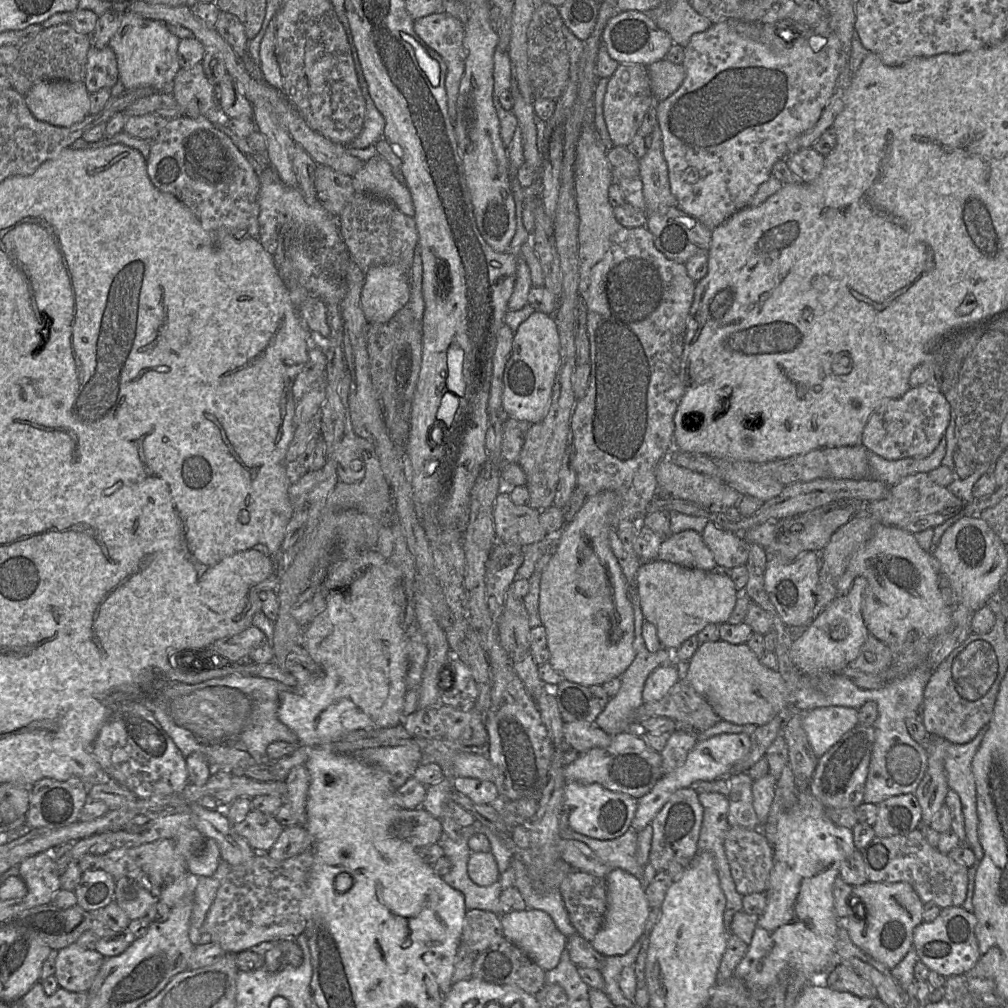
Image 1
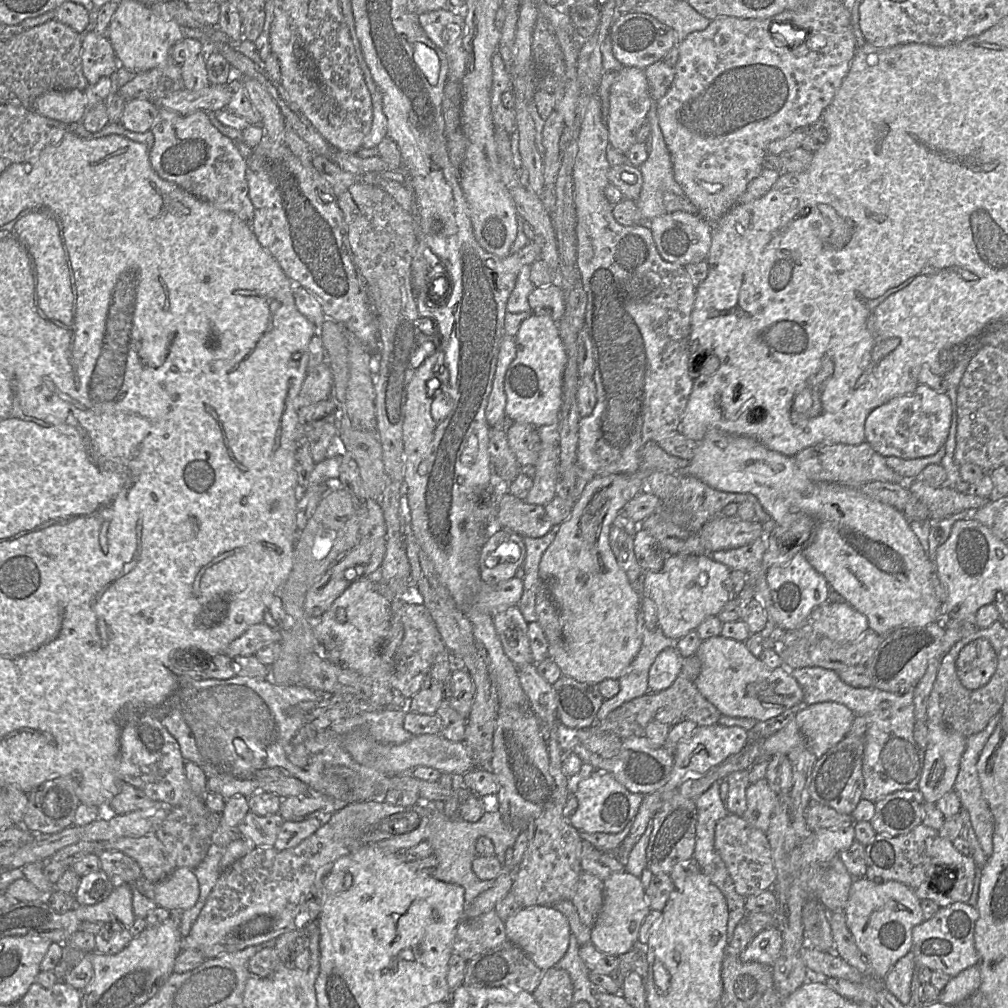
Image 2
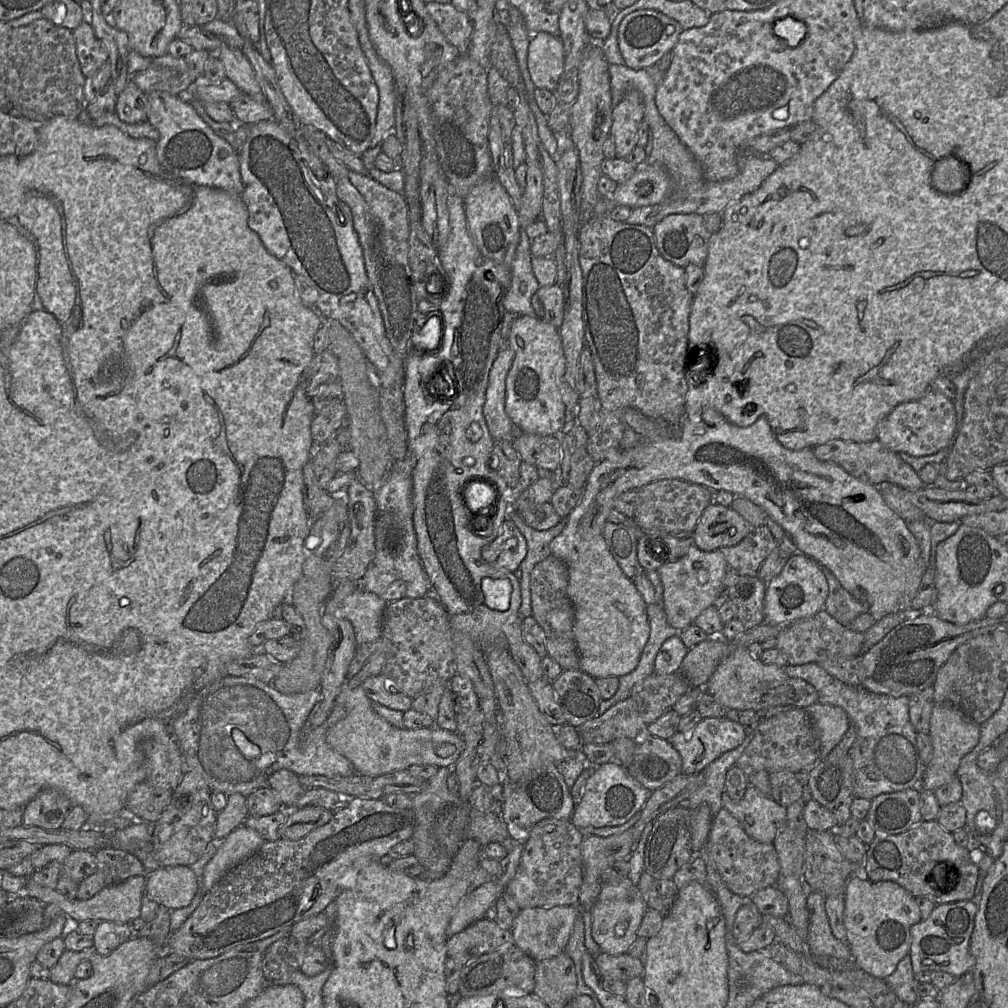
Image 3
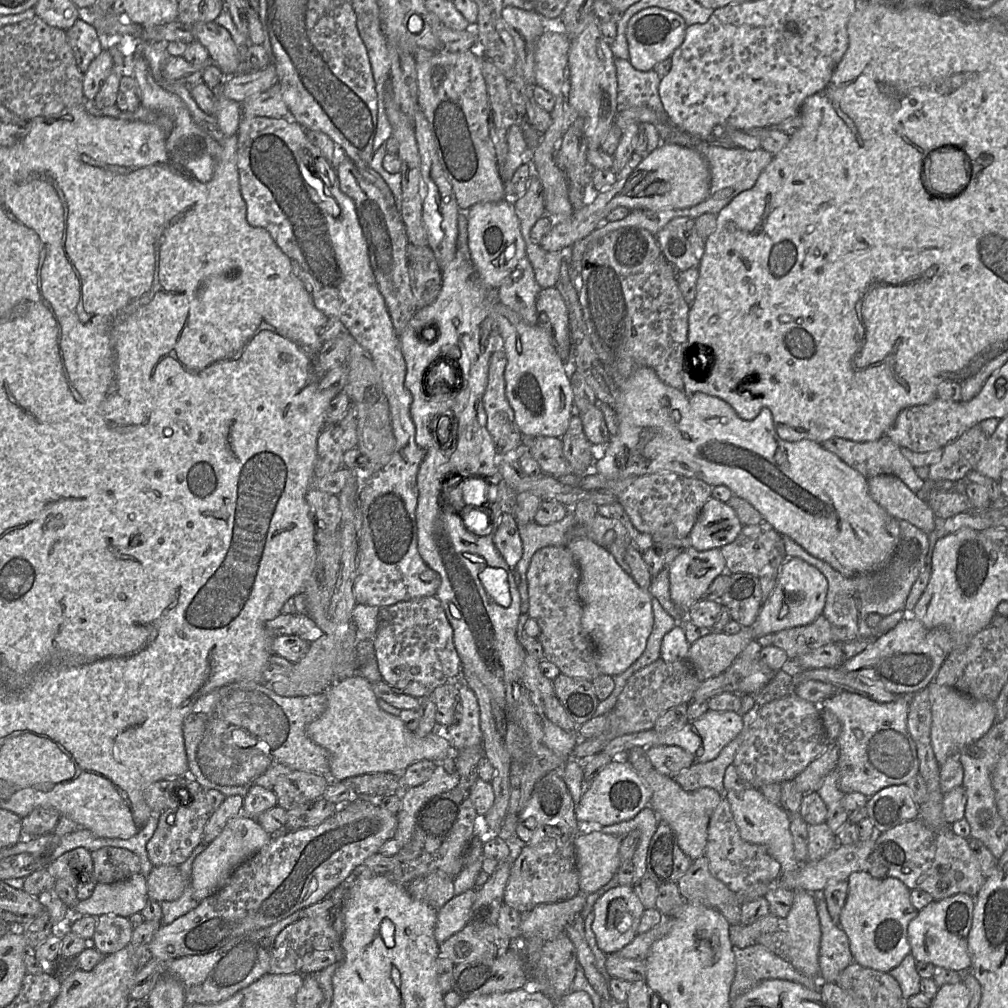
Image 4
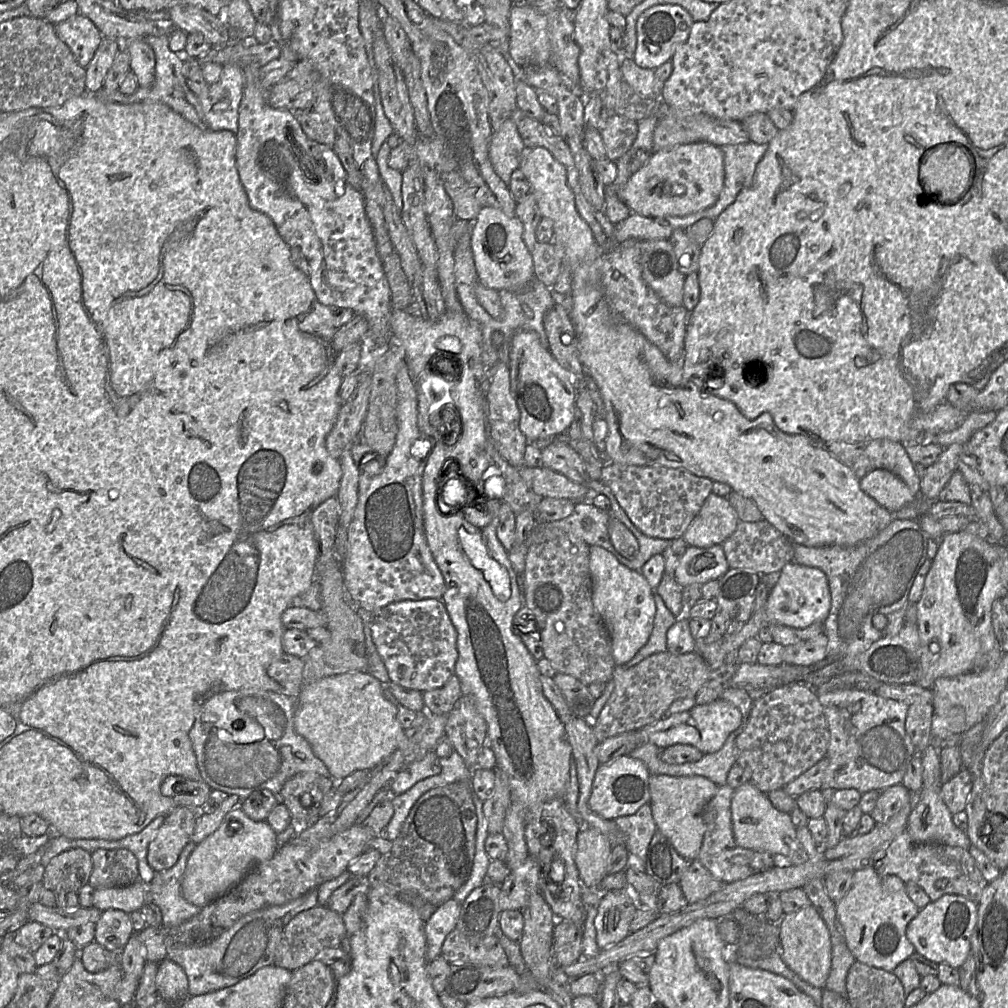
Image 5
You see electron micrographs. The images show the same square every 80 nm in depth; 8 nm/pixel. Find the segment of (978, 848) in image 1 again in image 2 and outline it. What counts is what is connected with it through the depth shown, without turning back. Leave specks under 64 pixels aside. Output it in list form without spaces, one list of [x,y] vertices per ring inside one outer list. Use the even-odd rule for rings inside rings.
[[[1000,712],[992,717],[983,730],[967,738],[966,748],[960,760],[959,771],[955,778],[953,790],[960,799],[961,807],[963,807],[969,815],[969,820],[979,844],[986,856],[990,857],[993,853],[993,829],[994,818],[990,811],[989,805],[983,796],[982,788],[979,782],[978,772],[976,768],[979,754],[982,751],[987,740],[995,730],[1000,720]]]

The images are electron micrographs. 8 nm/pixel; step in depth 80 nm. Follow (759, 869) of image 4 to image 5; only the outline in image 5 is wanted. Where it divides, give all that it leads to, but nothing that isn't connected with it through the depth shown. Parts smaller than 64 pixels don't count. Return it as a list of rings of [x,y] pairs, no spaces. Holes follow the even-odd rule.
[[[727,784],[717,786],[716,794],[704,807],[702,818],[705,824],[705,833],[696,859],[709,870],[714,878],[724,883],[748,878],[785,862],[783,858],[776,858],[765,852],[742,848],[736,844],[731,819],[731,798],[733,793],[734,789]]]

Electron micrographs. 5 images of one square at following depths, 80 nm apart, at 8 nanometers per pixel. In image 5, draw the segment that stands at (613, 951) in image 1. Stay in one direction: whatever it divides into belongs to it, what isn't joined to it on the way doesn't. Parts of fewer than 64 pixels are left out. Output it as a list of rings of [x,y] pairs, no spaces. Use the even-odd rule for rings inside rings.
[[[628,889],[611,890],[600,900],[594,919],[600,951],[618,944],[630,934],[630,923],[637,908],[636,898]]]

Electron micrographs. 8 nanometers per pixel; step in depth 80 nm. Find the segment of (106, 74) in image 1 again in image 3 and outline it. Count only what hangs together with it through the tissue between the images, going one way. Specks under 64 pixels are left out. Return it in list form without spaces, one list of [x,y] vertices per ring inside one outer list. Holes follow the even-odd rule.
[[[83,21],[72,33],[81,71],[85,77],[92,76],[108,63],[108,53],[88,22]]]

